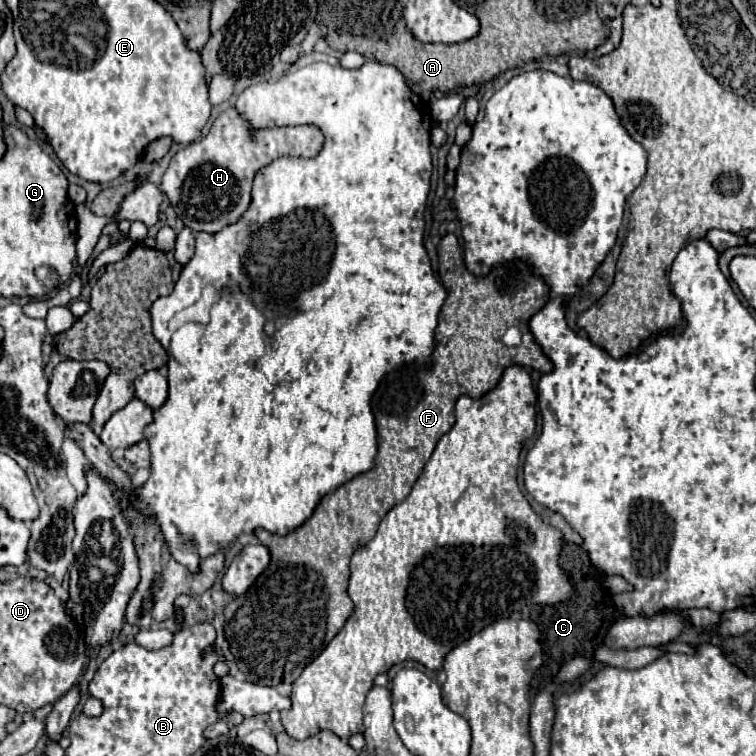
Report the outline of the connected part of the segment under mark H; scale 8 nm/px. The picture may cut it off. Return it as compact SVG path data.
M234 108L222 112L206 138L194 140L172 158L160 188L170 198L176 214L192 232L218 232L236 222L250 204L254 172L278 156L316 156L324 136L316 126L294 126L250 132Z

